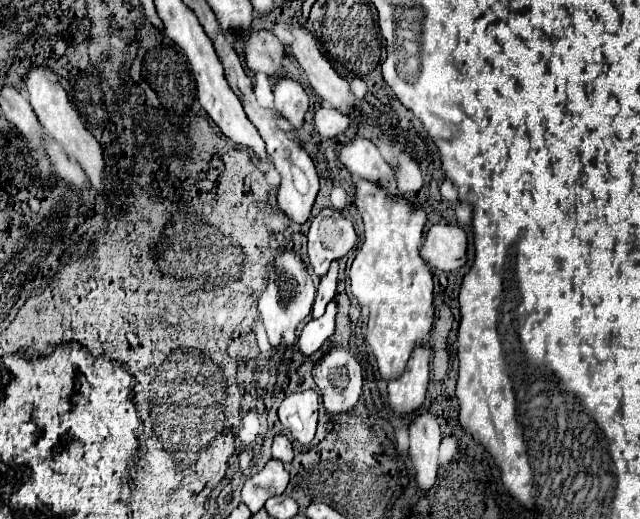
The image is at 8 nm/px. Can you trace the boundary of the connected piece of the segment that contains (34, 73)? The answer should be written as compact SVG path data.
M34 67L26 75L26 89L28 89L30 105L32 105L38 121L62 145L62 149L66 151L66 155L72 157L72 159L76 159L80 163L80 167L84 169L84 173L90 177L92 187L98 189L98 191L104 191L104 177L106 177L106 173L104 173L104 155L102 155L102 149L100 149L98 141L92 137L92 133L80 121L76 109L70 105L66 91L58 83L58 77L48 67Z

